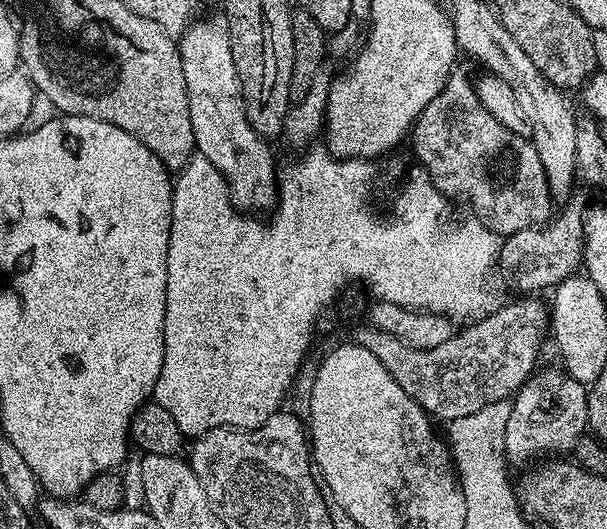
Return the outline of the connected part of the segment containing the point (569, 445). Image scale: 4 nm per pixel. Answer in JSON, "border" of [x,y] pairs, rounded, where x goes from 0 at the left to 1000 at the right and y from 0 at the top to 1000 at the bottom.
{"border":[[[931,699],[880,709],[850,741],[843,758],[845,781],[840,786],[837,781],[830,796],[837,868],[865,877],[883,854],[942,856],[967,817],[969,750],[965,728],[954,724]]]}

